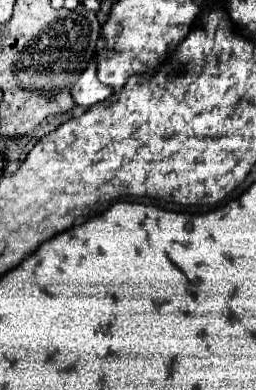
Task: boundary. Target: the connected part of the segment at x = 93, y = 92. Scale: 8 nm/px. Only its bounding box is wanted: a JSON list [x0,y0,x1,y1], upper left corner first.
[71,57,113,107]

